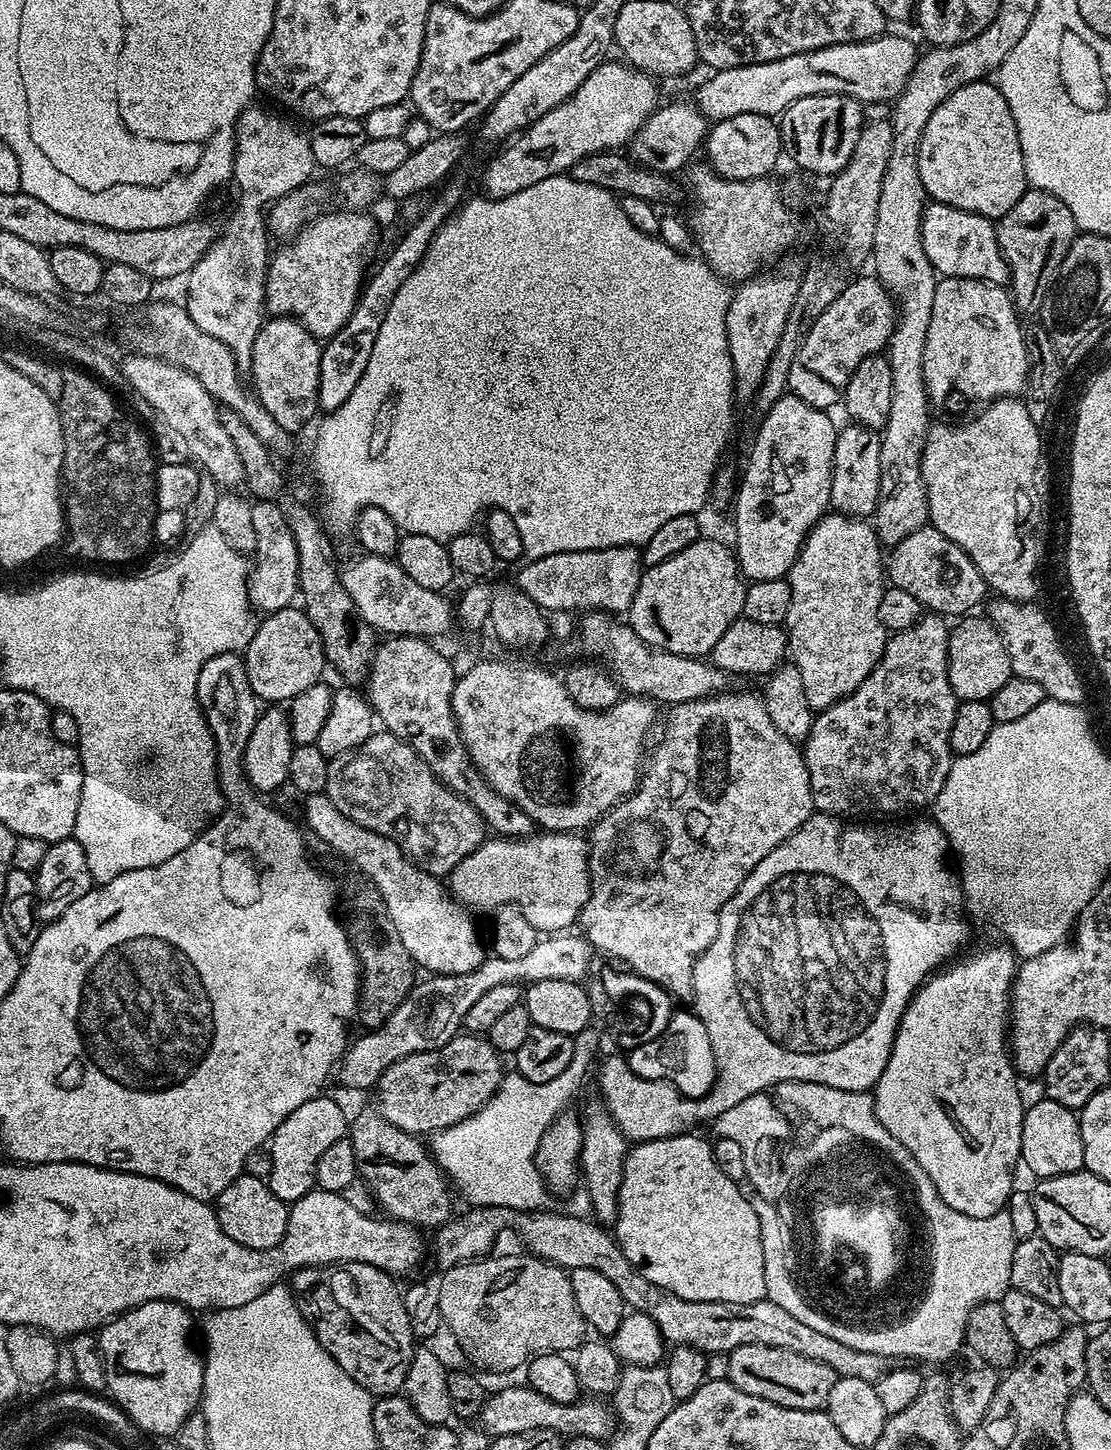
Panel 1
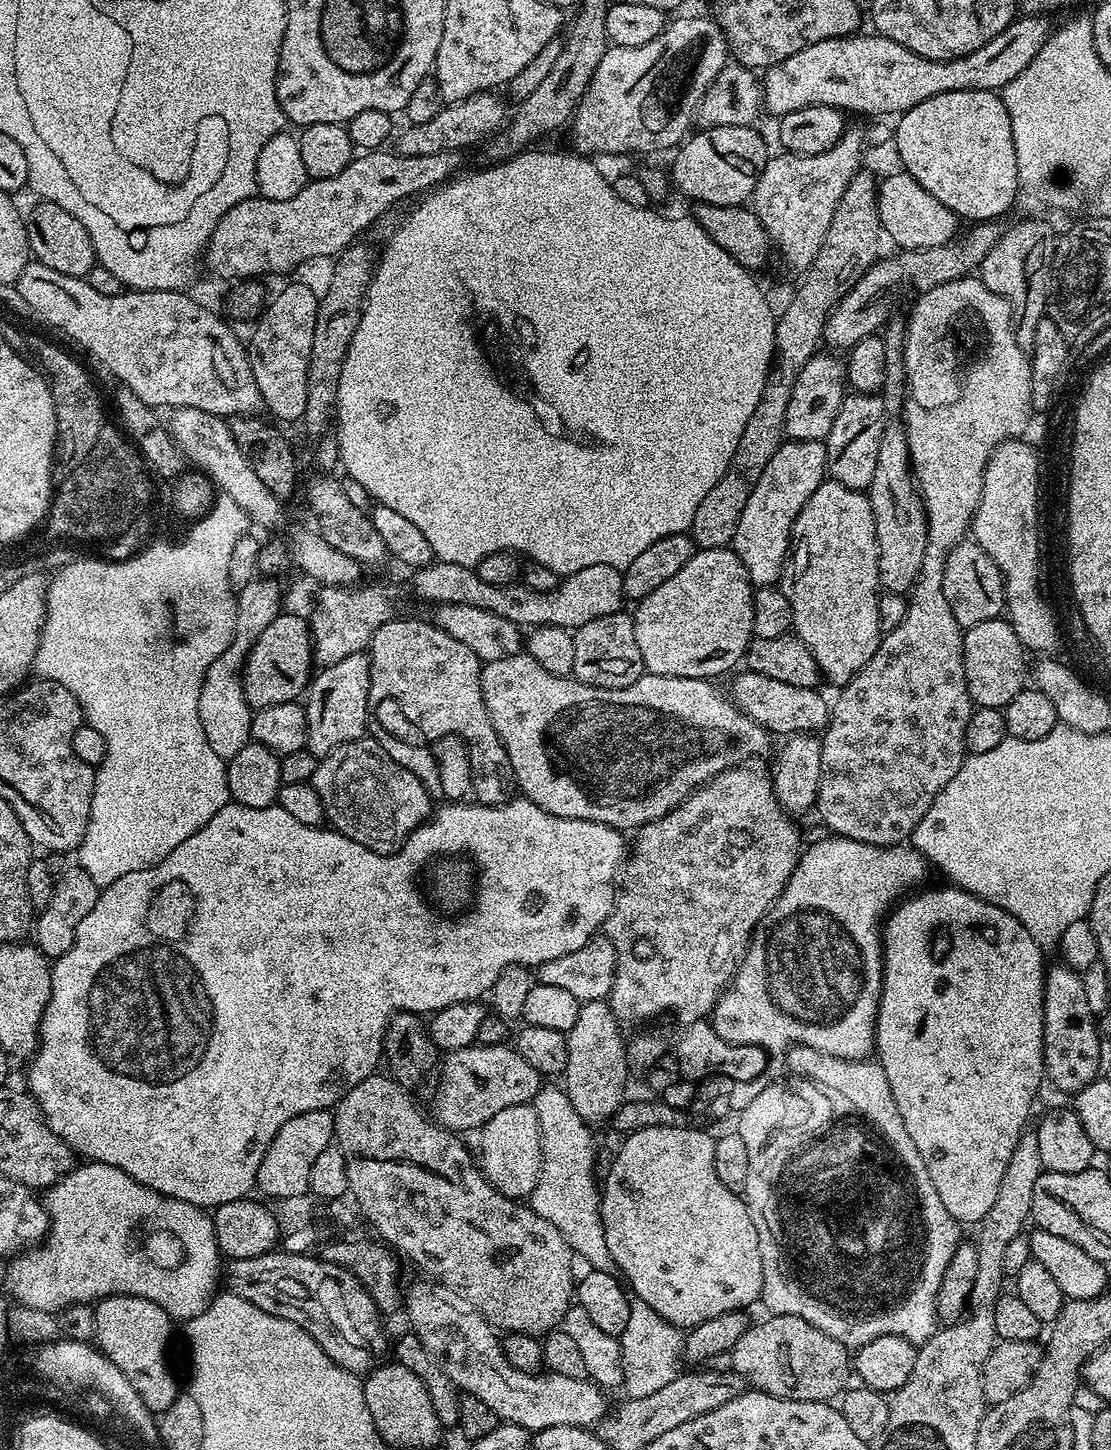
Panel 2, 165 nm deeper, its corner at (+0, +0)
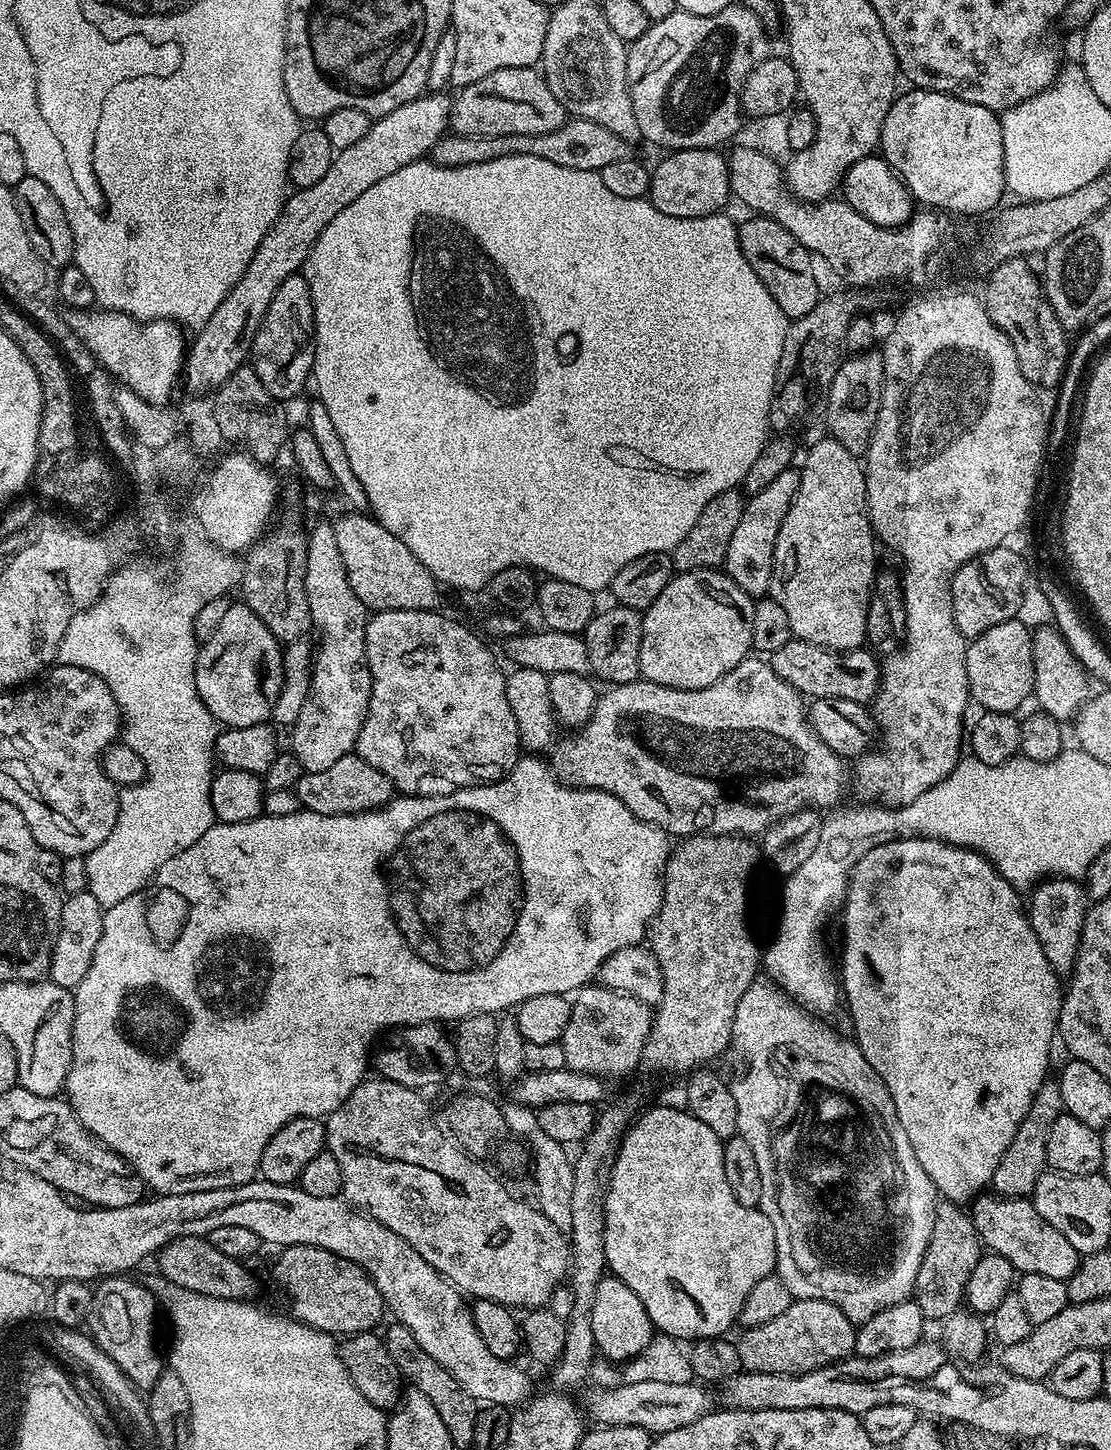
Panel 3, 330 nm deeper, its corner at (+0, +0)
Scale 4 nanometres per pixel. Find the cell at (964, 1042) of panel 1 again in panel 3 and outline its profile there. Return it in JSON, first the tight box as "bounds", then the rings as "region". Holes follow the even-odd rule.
{"bounds":[839,838,1062,1206],"region":[[[921,838],[886,842],[882,846],[874,846],[870,854],[862,854],[860,861],[852,867],[842,901],[844,957],[840,960],[839,983],[846,1011],[852,1018],[856,1045],[862,1050],[866,1062],[870,1062],[882,1078],[886,1090],[890,1090],[898,1122],[902,1122],[902,1130],[906,1130],[906,1138],[910,1138],[914,1158],[918,1158],[922,1170],[926,1170],[937,1193],[961,1206],[975,1200],[991,1185],[994,1170],[998,1170],[998,1162],[1002,1162],[1002,1154],[1006,1154],[1006,1146],[1014,1142],[1014,1134],[1018,1134],[1018,1126],[1022,1118],[1026,1118],[1026,1110],[1030,1110],[1034,1094],[1038,1094],[1046,1082],[1047,1076],[1044,1075],[1048,1072],[1048,1055],[1058,1032],[1062,980],[1050,962],[1046,962],[1046,954],[1042,954],[1042,946],[1038,946],[1038,938],[1030,926],[1020,896],[1017,888],[1006,882],[1006,878],[1002,878],[1002,874],[998,874],[998,870],[980,853],[947,844],[939,838]]]}

